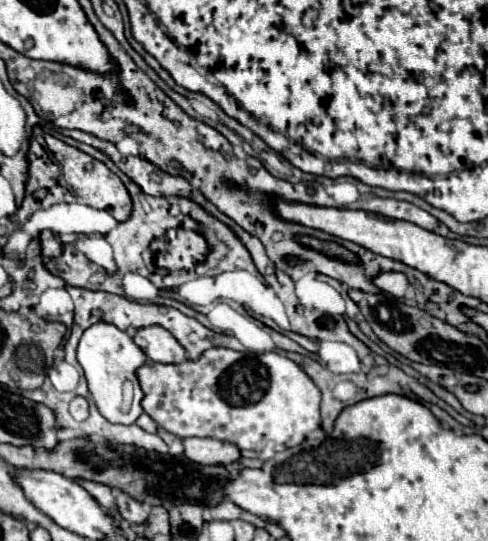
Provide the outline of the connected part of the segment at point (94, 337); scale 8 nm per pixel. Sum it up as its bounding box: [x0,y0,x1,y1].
[77,321,145,425]

